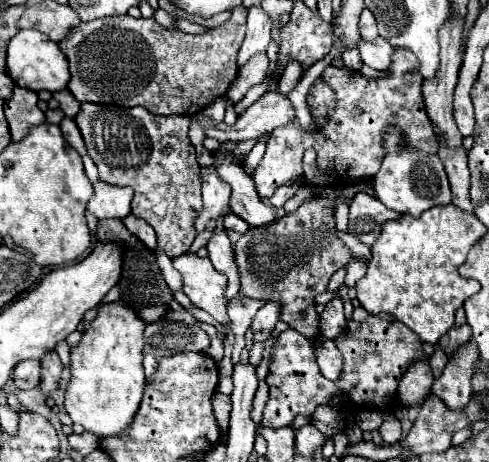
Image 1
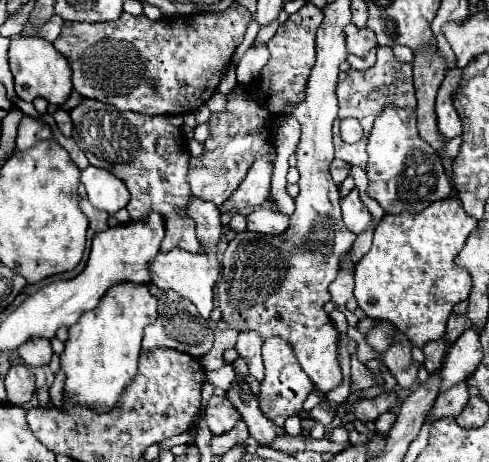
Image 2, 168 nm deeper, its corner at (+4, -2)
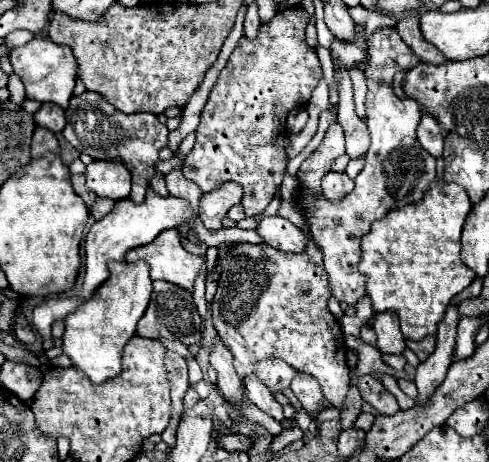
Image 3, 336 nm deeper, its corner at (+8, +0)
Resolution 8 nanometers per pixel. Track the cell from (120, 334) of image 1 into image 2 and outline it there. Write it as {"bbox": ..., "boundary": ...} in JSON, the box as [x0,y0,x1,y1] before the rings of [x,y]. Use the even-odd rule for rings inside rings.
{"bbox":[60,283,156,415],"boundary":[[[120,283],[110,287],[100,303],[86,311],[68,331],[66,347],[60,355],[62,371],[66,373],[64,395],[70,403],[88,407],[102,415],[116,407],[122,391],[132,383],[138,371],[138,355],[142,331],[156,319],[156,297],[148,287],[136,283]]]}

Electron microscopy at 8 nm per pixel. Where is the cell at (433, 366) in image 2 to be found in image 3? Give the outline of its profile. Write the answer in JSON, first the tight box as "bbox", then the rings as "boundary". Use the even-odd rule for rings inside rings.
{"bbox":[406,335,436,361],"boundary":[[[428,335],[428,337],[424,337],[422,341],[408,341],[406,345],[416,353],[416,357],[418,357],[420,361],[424,361],[424,359],[432,353],[432,349],[434,349],[434,345],[436,345],[436,337],[434,337],[434,335]]]}

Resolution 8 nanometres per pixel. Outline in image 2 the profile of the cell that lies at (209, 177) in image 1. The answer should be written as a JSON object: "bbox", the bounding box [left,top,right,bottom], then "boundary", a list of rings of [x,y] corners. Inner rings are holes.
{"bbox":[188,5,322,205],"boundary":[[[304,5],[300,11],[290,15],[268,43],[270,61],[260,71],[256,89],[254,85],[236,85],[228,95],[226,111],[210,115],[210,135],[204,141],[204,153],[190,159],[188,183],[194,197],[222,205],[238,189],[256,159],[264,155],[276,157],[272,145],[272,123],[278,115],[282,115],[280,109],[292,107],[304,99],[308,75],[316,61],[314,37],[322,19],[322,9],[316,5]]]}

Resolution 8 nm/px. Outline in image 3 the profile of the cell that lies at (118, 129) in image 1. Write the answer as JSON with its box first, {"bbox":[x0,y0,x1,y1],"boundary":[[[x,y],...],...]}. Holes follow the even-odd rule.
{"bbox":[62,91,168,201],"boundary":[[[84,91],[82,95],[74,95],[70,99],[70,107],[66,109],[66,127],[62,131],[64,139],[76,147],[80,153],[88,153],[92,159],[112,159],[120,157],[128,171],[132,173],[132,201],[144,201],[146,187],[154,177],[158,151],[168,143],[168,129],[158,121],[152,113],[120,113],[114,105],[110,105],[100,93]]]}

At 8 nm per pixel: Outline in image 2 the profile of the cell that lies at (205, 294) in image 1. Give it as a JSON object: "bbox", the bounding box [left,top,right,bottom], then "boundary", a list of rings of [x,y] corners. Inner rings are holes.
{"bbox":[150,249,220,319],"boundary":[[[172,249],[168,253],[158,253],[156,259],[150,263],[152,269],[152,283],[158,285],[160,289],[170,289],[182,295],[184,299],[190,299],[200,315],[204,319],[210,317],[210,311],[214,309],[214,287],[220,277],[220,263],[214,255],[206,253],[188,253],[184,249]]]}

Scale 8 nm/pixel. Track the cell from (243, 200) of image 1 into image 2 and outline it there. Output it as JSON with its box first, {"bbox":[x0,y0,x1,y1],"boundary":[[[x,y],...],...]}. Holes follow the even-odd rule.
{"bbox":[246,207,288,235],"boundary":[[[268,207],[252,209],[246,219],[248,219],[248,231],[256,231],[256,233],[278,235],[288,229],[288,215],[270,211]]]}

